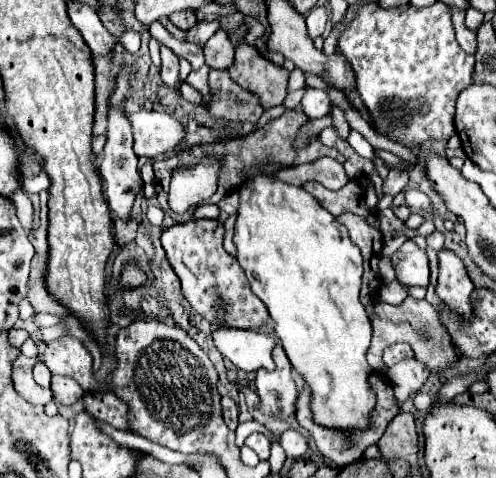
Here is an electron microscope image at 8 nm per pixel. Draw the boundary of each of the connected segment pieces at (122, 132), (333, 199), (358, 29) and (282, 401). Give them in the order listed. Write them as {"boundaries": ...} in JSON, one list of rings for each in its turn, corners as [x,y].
{"boundaries":[[[[122,65],[122,71],[118,75],[118,85],[116,85],[116,91],[114,91],[114,97],[112,97],[112,103],[114,105],[110,107],[110,113],[108,113],[106,145],[104,145],[104,151],[100,155],[100,171],[102,171],[102,177],[104,177],[104,195],[106,195],[106,201],[108,201],[110,209],[112,209],[112,213],[118,219],[122,219],[122,221],[130,221],[130,213],[132,213],[132,205],[136,201],[136,193],[142,187],[142,179],[140,179],[140,171],[138,171],[138,157],[132,151],[130,121],[126,119],[124,109],[118,105],[130,93],[128,73],[130,73],[130,67],[128,65]]],[[[348,181],[342,189],[338,191],[330,191],[326,187],[322,187],[320,183],[306,183],[304,189],[318,199],[318,203],[332,213],[334,217],[342,215],[344,211],[368,217],[372,215],[372,209],[366,209],[366,201],[364,201],[364,189],[358,185],[358,181]]],[[[442,1],[424,9],[416,9],[412,5],[384,9],[378,3],[364,3],[340,35],[338,45],[356,73],[356,91],[370,111],[372,129],[378,135],[408,147],[422,147],[426,141],[448,141],[456,135],[454,105],[460,91],[474,83],[474,57],[464,53],[456,43],[450,9]]],[[[280,345],[274,347],[274,371],[260,369],[256,373],[256,387],[260,395],[260,409],[264,415],[286,419],[296,411],[296,383],[292,379],[290,361]]]]}

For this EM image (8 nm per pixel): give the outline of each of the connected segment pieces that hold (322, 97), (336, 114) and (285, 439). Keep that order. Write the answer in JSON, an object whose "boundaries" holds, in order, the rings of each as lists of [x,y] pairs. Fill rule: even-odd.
{"boundaries":[[[[312,87],[306,89],[306,93],[304,93],[302,101],[300,101],[304,113],[306,113],[310,119],[324,117],[324,115],[328,113],[328,103],[330,103],[330,99],[328,99],[326,91],[322,91],[322,89],[312,89]]],[[[335,107],[332,111],[332,117],[332,127],[337,131],[338,135],[342,139],[347,140],[351,131],[351,127],[346,121],[343,111],[338,107]]],[[[288,429],[288,431],[284,431],[284,433],[280,435],[280,445],[282,445],[282,449],[286,451],[288,459],[300,459],[300,457],[304,457],[306,451],[308,451],[308,441],[306,441],[306,437],[302,437],[298,431],[292,431],[292,429]]]]}

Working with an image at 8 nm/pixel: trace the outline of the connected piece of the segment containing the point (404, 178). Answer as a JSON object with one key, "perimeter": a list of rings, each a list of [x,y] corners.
{"perimeter":[[[392,171],[386,177],[386,181],[382,185],[382,191],[388,193],[388,195],[396,195],[396,193],[400,193],[404,189],[404,185],[408,185],[408,175],[404,171]]]}

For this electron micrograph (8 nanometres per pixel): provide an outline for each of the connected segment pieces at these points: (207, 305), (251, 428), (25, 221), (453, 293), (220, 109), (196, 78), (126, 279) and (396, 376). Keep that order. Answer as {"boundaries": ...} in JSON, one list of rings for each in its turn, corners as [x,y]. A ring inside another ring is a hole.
{"boundaries":[[[[194,219],[188,223],[172,225],[162,231],[162,247],[166,257],[180,277],[184,299],[212,323],[216,319],[216,307],[224,303],[224,325],[236,329],[258,329],[268,323],[268,311],[260,299],[248,287],[248,279],[240,269],[236,257],[224,251],[224,225],[216,219]]],[[[250,420],[238,425],[235,431],[236,445],[238,445],[238,447],[242,447],[247,437],[255,431],[268,435],[272,442],[278,442],[279,440],[278,438],[273,437],[272,433],[268,433],[268,431],[266,431],[266,429],[264,429],[260,423],[255,420]]],[[[20,189],[20,191],[14,191],[14,193],[10,195],[10,199],[12,199],[12,203],[14,203],[16,209],[18,209],[18,219],[20,219],[20,223],[30,231],[30,229],[32,229],[32,203],[30,203],[30,199],[24,195],[22,189]]],[[[442,249],[438,253],[440,259],[440,277],[438,277],[438,287],[436,287],[436,295],[450,305],[456,313],[460,313],[462,317],[470,317],[472,311],[464,311],[464,307],[472,307],[470,305],[470,293],[474,289],[464,263],[448,249]]],[[[212,69],[210,87],[214,97],[212,97],[212,103],[208,105],[208,111],[216,117],[222,117],[228,121],[240,121],[240,123],[244,121],[256,123],[264,113],[264,109],[258,103],[258,97],[248,91],[240,91],[240,87],[230,83],[230,77],[226,71]]],[[[204,65],[202,69],[198,69],[198,71],[192,71],[192,73],[188,75],[186,83],[192,85],[192,87],[196,87],[196,89],[200,89],[200,91],[202,91],[202,97],[210,97],[210,87],[208,87],[208,67],[206,67],[206,65]]],[[[128,265],[126,269],[124,269],[124,273],[122,273],[122,279],[120,279],[120,283],[124,285],[124,287],[138,287],[138,285],[142,285],[146,281],[146,275],[136,267],[136,265]]],[[[414,357],[396,363],[386,373],[388,381],[392,381],[392,385],[394,385],[394,393],[396,393],[398,403],[402,403],[410,395],[414,395],[424,385],[428,375],[430,375],[428,365],[416,361]]]]}

